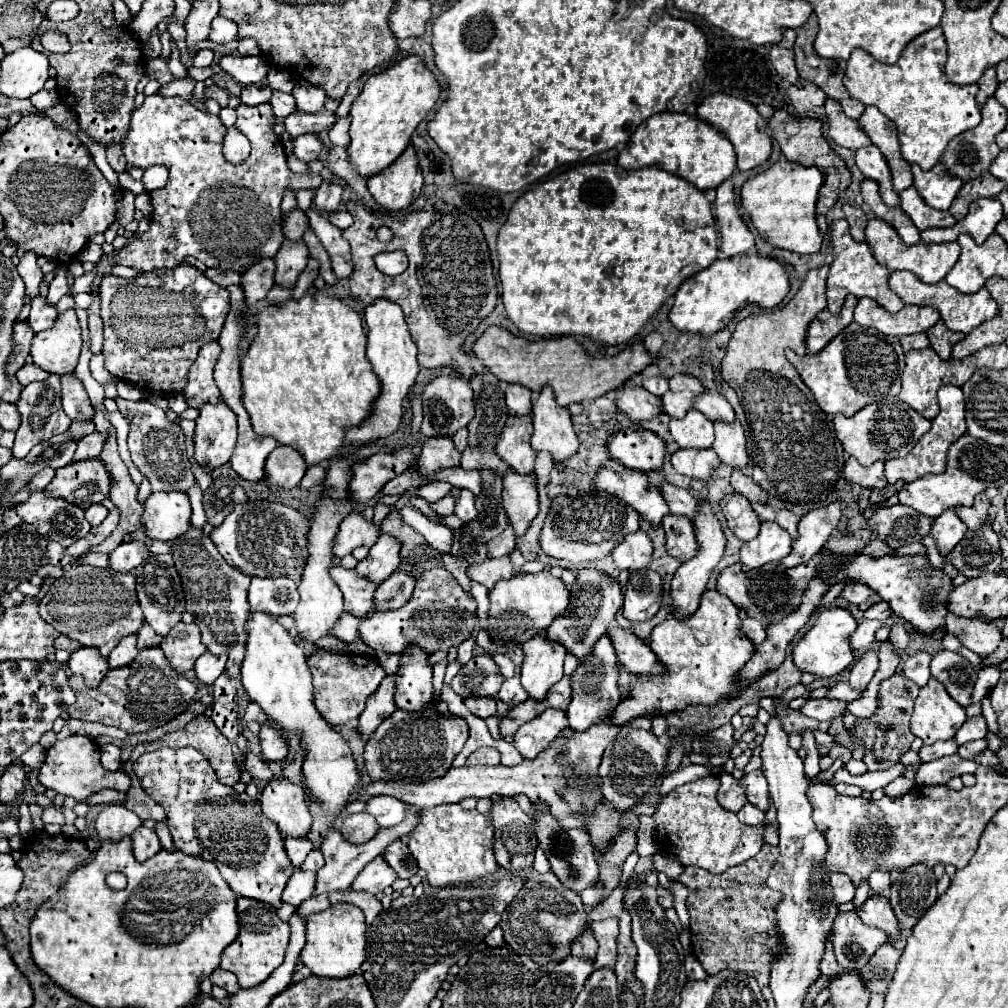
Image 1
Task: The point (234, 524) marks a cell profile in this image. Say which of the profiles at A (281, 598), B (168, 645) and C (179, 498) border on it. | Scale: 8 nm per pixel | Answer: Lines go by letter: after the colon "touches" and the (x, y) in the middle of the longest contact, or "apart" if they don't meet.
A: touches (275, 576)
B: apart
C: apart

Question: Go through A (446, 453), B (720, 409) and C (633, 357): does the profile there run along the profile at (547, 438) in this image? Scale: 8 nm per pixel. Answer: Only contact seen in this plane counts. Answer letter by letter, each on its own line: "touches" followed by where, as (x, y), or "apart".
A: apart
B: apart
C: touches (553, 394)

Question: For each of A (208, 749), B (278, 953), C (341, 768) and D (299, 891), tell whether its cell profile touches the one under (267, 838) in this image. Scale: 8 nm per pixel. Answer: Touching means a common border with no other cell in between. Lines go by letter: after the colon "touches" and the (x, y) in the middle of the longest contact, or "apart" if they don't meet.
A: touches (183, 747)
B: touches (259, 900)
C: apart
D: touches (285, 885)

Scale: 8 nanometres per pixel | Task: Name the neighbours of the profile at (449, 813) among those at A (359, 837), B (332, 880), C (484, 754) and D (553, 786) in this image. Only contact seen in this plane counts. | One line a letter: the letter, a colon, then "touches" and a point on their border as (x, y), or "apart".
A: apart
B: touches (416, 825)
C: apart
D: touches (439, 805)

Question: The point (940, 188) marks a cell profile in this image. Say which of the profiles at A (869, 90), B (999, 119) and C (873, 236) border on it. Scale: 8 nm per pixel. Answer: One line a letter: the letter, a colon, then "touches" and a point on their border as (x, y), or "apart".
A: touches (924, 169)
B: touches (950, 171)
C: apart

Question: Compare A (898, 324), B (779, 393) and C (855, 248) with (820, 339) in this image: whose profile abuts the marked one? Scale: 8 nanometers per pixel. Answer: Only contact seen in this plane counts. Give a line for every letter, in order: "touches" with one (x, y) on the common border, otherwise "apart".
A: touches (853, 309)
B: touches (808, 328)
C: touches (842, 305)

